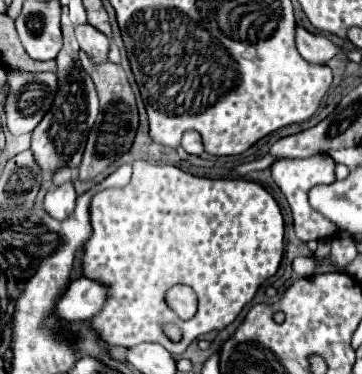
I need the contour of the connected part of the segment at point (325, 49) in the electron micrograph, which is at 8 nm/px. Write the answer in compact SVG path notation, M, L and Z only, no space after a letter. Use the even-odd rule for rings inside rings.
M297 25L295 43L297 43L299 55L303 59L307 59L309 63L317 63L317 65L325 65L331 57L335 57L337 53L343 51L343 47L331 43L325 35L311 33L311 31L307 31L301 25Z

